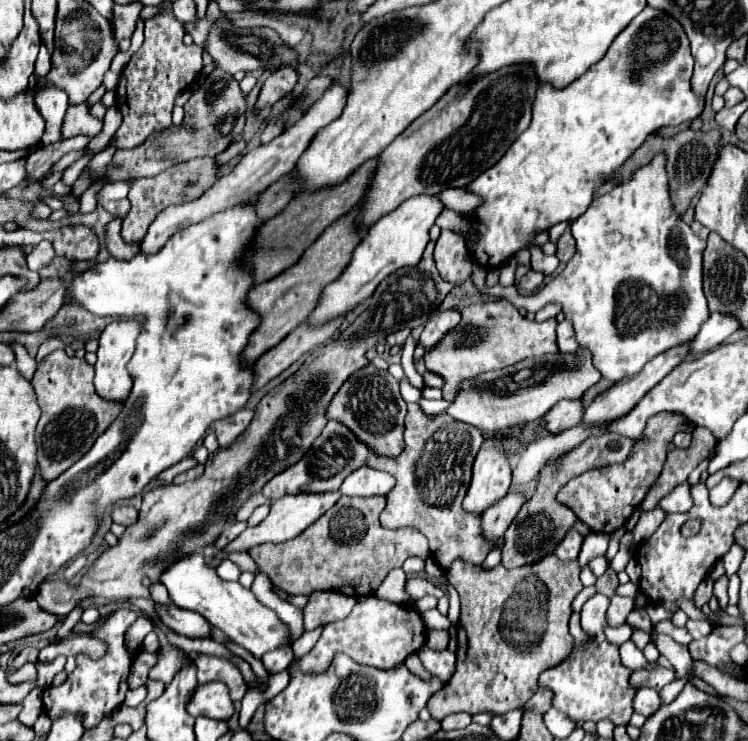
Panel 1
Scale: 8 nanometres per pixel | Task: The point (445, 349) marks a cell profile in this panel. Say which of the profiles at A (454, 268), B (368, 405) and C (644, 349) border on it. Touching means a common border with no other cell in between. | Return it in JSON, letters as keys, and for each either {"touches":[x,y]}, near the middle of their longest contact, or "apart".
{"A":"apart","B":"apart","C":{"touches":[506,299]}}

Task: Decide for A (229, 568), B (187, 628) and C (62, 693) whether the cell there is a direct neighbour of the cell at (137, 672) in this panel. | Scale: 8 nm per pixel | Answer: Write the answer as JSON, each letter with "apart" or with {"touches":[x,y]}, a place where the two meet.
{"A":"apart","B":"apart","C":{"touches":[128,673]}}

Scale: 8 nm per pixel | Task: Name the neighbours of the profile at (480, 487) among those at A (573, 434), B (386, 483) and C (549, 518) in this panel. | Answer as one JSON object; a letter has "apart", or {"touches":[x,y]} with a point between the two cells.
{"A":{"touches":[511,479]},"B":"apart","C":"apart"}

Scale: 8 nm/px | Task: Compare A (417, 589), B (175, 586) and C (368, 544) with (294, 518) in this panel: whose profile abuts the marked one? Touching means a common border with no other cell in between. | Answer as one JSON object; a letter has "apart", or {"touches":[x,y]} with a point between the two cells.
{"A":"apart","B":{"touches":[211,566]},"C":{"touches":[299,533]}}

